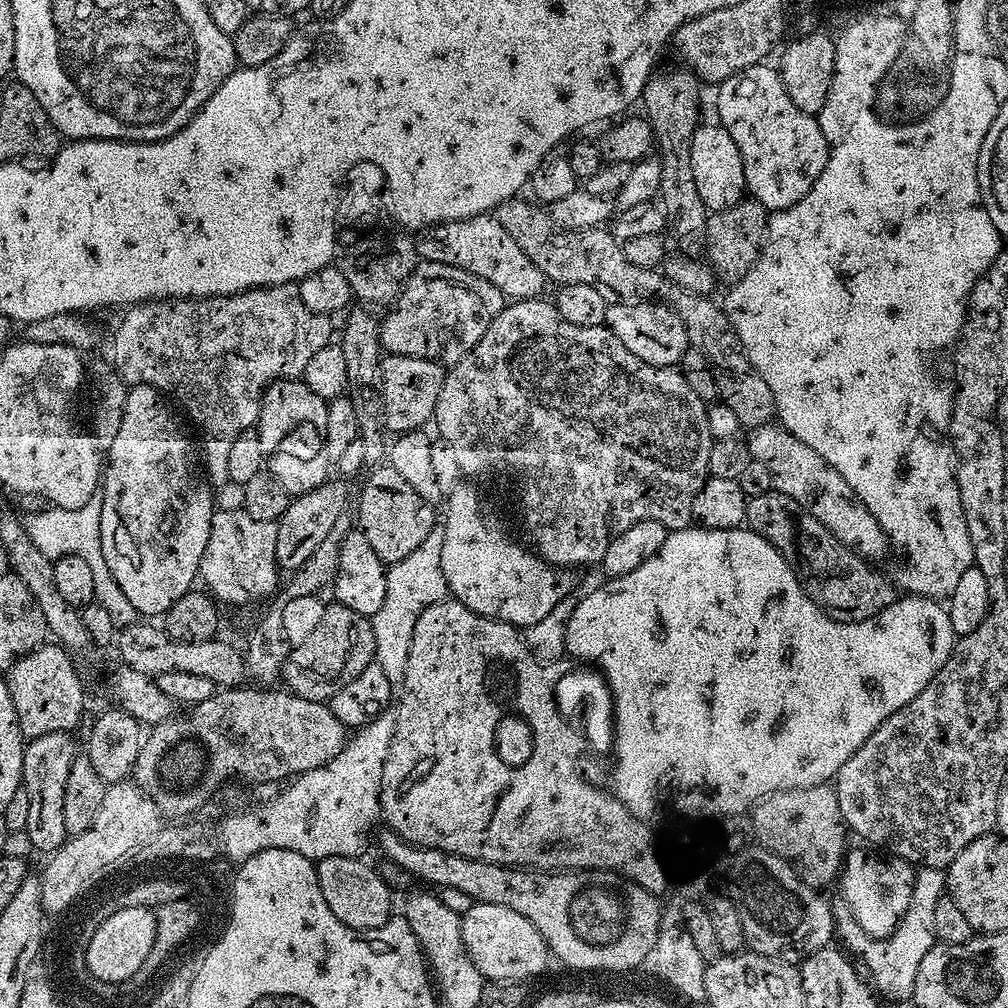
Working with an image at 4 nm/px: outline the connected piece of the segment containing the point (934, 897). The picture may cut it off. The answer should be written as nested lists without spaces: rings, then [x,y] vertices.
[[[920,868],[916,874],[910,906],[904,917],[901,918],[899,926],[893,932],[887,933],[886,938],[868,936],[866,930],[862,930],[862,926],[856,924],[852,912],[846,906],[835,909],[834,932],[838,940],[841,940],[839,943],[853,957],[861,956],[864,959],[864,964],[868,967],[867,975],[870,977],[871,987],[885,1001],[887,1001],[886,999],[911,1001],[918,966],[921,964],[922,958],[926,958],[926,950],[930,950],[938,943],[934,934],[934,906],[938,906],[938,898],[945,895],[945,892],[946,876],[941,869]]]

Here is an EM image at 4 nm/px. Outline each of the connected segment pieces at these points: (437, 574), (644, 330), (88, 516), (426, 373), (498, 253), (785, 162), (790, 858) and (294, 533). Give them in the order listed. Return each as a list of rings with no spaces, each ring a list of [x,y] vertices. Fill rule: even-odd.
[[[437,526],[426,534],[426,542],[411,554],[406,554],[402,562],[394,562],[386,568],[386,598],[378,614],[370,617],[374,630],[376,647],[375,664],[382,666],[386,678],[393,686],[403,685],[406,674],[406,658],[410,654],[410,638],[414,638],[414,622],[430,606],[434,606],[449,595],[448,583],[442,574],[443,527]]]
[[[645,302],[642,304],[609,304],[604,324],[616,335],[618,342],[642,362],[655,368],[671,368],[679,365],[681,358],[690,347],[686,326],[673,308],[664,302]]]
[[[99,494],[90,498],[86,506],[77,508],[45,507],[45,512],[36,512],[32,517],[27,517],[26,527],[31,536],[42,538],[42,547],[46,558],[57,561],[62,556],[77,556],[83,558],[90,570],[94,570],[95,603],[106,606],[110,610],[110,618],[118,626],[131,624],[137,619],[138,613],[134,606],[122,594],[122,586],[114,582],[114,574],[110,574],[110,566],[106,566],[106,558],[102,554],[102,538],[100,537],[100,523],[102,522],[102,498]],[[44,536],[44,540],[43,540]]]
[[[388,354],[381,359],[380,393],[384,399],[384,427],[389,433],[415,432],[435,417],[445,371],[445,365],[426,358]]]
[[[485,214],[445,224],[433,224],[419,233],[416,252],[421,261],[458,266],[458,270],[486,278],[486,282],[490,282],[490,286],[498,286],[500,293],[509,301],[534,300],[545,295],[546,281],[542,270],[538,270],[538,266],[534,266],[534,262],[522,254],[518,242],[514,242],[514,238],[502,230],[495,215]]]
[[[761,62],[742,69],[738,74],[721,80],[716,92],[715,119],[727,130],[730,138],[738,145],[738,154],[742,154],[742,170],[747,195],[758,201],[763,208],[772,212],[781,212],[783,208],[794,206],[818,182],[818,174],[828,161],[828,143],[826,134],[822,134],[820,122],[816,116],[806,114],[790,102],[790,94],[786,94],[786,86],[782,82],[779,71],[771,68],[771,63]]]
[[[831,783],[772,792],[751,809],[755,843],[780,856],[811,888],[824,890],[842,871],[846,855],[846,825],[838,810],[838,794]]]
[[[332,478],[306,494],[289,499],[286,510],[280,515],[279,520],[275,521],[278,542],[274,546],[274,554],[281,569],[295,570],[302,567],[310,558],[310,554],[318,550],[318,545],[324,541],[326,534],[334,530],[334,522],[338,522],[338,518],[345,515],[348,488],[343,483],[347,484],[343,479]]]

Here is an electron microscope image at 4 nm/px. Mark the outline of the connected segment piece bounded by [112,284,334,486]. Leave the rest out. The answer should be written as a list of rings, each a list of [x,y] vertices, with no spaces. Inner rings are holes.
[[[279,284],[269,288],[251,288],[248,292],[239,292],[233,296],[210,296],[191,300],[150,300],[129,307],[125,312],[128,313],[121,318],[120,325],[117,326],[116,333],[112,336],[112,364],[116,367],[115,375],[128,386],[148,384],[165,397],[171,398],[173,396],[184,407],[185,414],[192,419],[193,426],[200,431],[198,448],[202,453],[203,471],[206,473],[207,479],[216,486],[229,483],[230,450],[233,449],[234,442],[238,442],[238,438],[243,432],[251,432],[255,429],[256,422],[260,418],[260,403],[264,397],[264,391],[278,380],[294,380],[303,377],[306,366],[310,363],[310,358],[314,358],[314,354],[318,354],[318,350],[322,350],[322,346],[333,343],[334,340],[334,328],[332,332],[333,321],[327,316],[314,314],[310,311],[306,306],[306,302],[302,302],[300,290],[296,284]]]

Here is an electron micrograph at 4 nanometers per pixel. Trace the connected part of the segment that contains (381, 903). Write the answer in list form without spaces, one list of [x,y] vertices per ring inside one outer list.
[[[331,856],[315,861],[315,866],[322,898],[326,898],[326,906],[334,910],[334,918],[338,918],[338,922],[356,928],[360,934],[364,934],[369,930],[379,930],[393,915],[389,881],[381,873],[380,877],[364,858]]]

